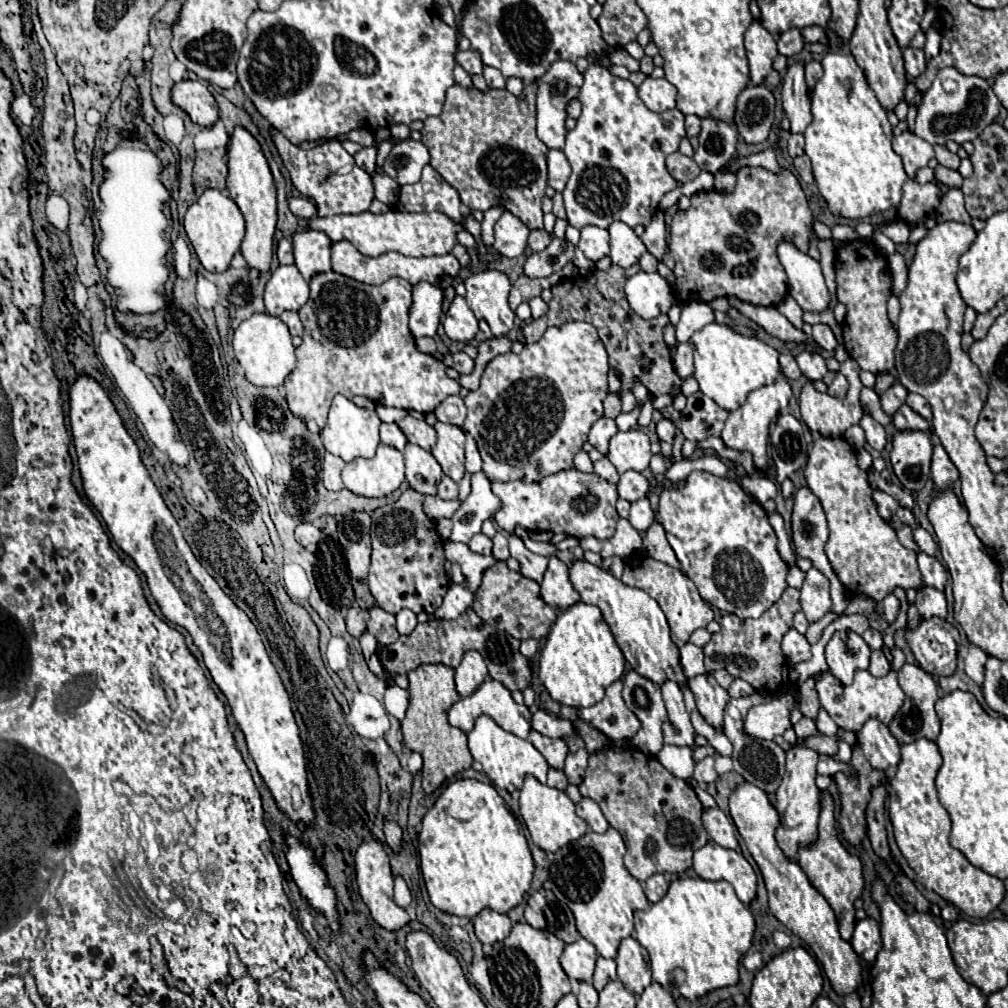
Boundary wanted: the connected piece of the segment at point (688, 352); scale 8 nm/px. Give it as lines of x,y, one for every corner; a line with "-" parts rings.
684,342
676,346
676,354
674,354
674,368
678,372
680,378
686,378
694,372
694,364
692,364
692,344

